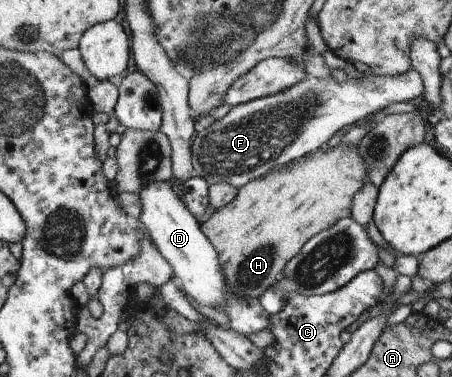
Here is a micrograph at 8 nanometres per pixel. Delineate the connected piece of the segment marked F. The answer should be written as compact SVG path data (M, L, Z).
M412 69L401 75L373 75L364 72L363 79L345 79L341 83L329 79L315 79L307 76L301 83L291 85L289 89L277 95L255 99L243 104L232 106L221 119L214 120L208 128L195 134L191 146L192 175L203 178L208 185L214 183L229 183L235 189L248 181L262 176L273 167L299 159L302 155L311 153L325 145L335 131L345 125L353 125L383 107L392 103L412 102L423 91L421 77Z

